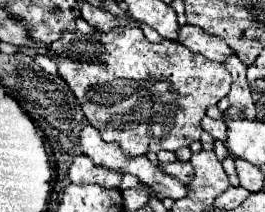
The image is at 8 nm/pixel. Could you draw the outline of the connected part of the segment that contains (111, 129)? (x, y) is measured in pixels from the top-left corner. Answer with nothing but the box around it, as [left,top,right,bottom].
[52,17,230,155]

